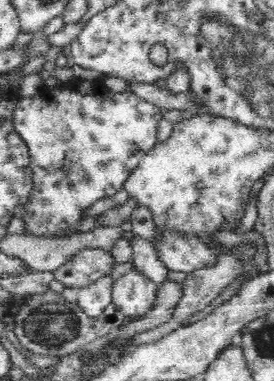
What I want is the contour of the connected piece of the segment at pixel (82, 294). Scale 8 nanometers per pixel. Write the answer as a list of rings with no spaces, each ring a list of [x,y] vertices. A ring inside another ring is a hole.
[[[103,276],[91,287],[65,289],[61,295],[65,301],[77,304],[89,318],[95,319],[113,303],[113,285],[111,276]]]

